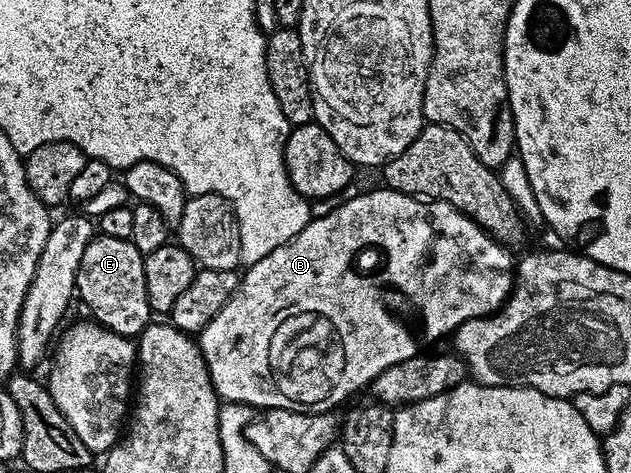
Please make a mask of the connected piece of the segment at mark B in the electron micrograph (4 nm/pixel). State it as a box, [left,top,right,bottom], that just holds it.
[199,186,515,414]

